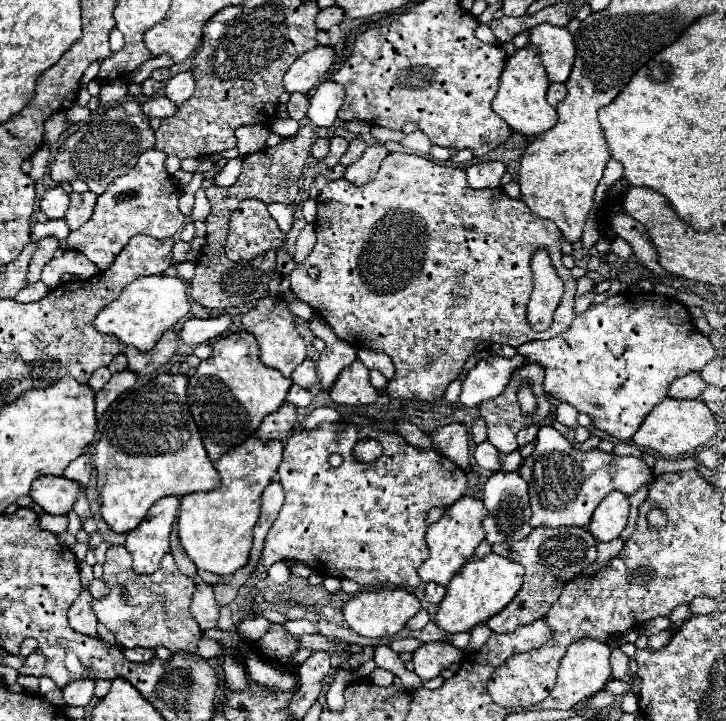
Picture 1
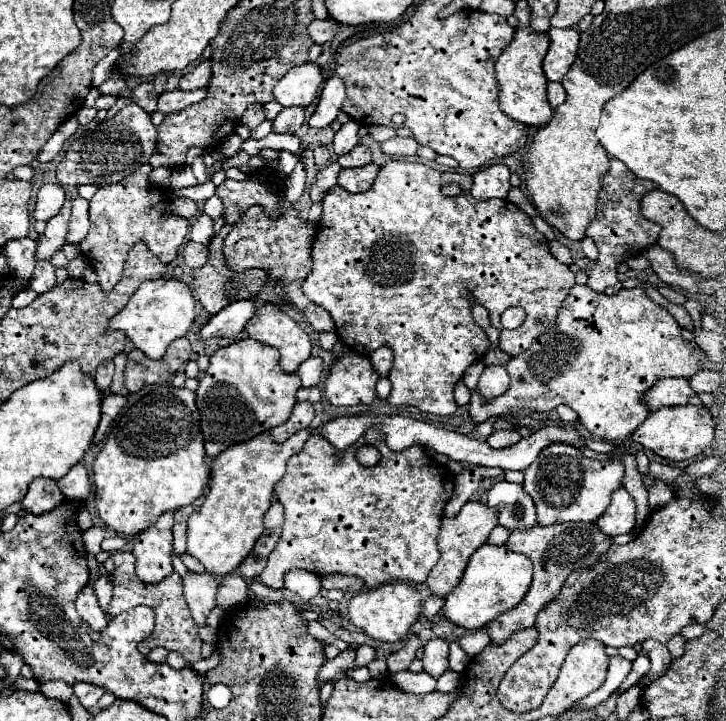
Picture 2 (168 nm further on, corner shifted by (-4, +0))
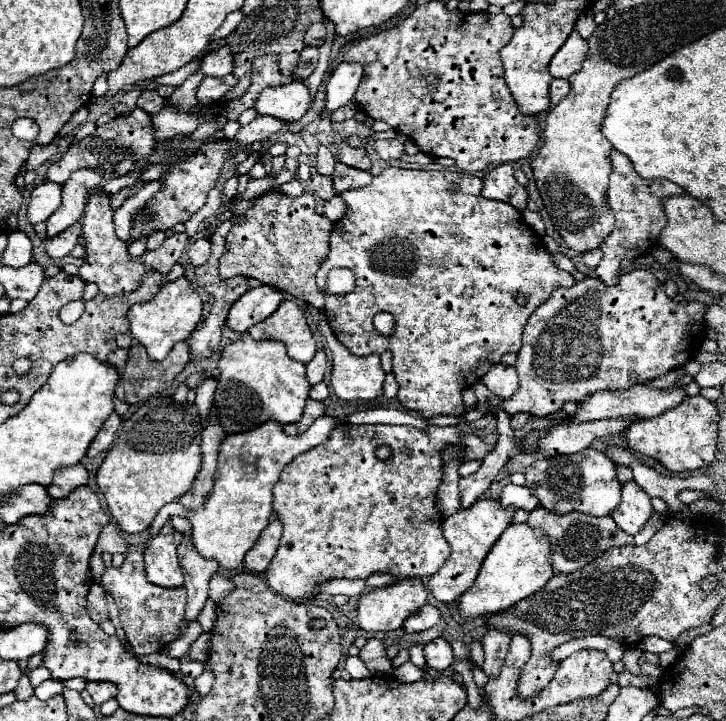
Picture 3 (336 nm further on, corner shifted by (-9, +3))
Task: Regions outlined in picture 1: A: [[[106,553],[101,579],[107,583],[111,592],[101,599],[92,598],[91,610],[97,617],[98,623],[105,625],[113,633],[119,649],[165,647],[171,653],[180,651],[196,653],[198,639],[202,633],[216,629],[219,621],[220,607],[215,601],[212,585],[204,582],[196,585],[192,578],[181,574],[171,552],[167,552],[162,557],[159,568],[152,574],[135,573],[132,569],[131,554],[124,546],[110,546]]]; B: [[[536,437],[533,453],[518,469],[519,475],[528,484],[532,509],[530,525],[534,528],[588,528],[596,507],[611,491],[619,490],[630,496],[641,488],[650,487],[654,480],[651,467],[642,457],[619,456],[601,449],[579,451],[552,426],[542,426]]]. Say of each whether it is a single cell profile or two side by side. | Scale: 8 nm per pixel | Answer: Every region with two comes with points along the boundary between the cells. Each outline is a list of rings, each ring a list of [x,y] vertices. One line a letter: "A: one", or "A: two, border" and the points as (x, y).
A: two, border (196, 585), (190, 599), (189, 609), (191, 616), (203, 632)
B: one

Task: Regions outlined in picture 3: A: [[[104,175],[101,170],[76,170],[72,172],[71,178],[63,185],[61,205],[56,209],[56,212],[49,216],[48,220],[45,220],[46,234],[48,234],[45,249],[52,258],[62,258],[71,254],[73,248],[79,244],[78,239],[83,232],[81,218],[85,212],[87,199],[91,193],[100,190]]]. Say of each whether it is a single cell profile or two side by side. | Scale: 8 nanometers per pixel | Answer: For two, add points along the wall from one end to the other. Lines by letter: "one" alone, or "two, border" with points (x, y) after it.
A: two, border (80, 221), (72, 223), (55, 236), (47, 238)

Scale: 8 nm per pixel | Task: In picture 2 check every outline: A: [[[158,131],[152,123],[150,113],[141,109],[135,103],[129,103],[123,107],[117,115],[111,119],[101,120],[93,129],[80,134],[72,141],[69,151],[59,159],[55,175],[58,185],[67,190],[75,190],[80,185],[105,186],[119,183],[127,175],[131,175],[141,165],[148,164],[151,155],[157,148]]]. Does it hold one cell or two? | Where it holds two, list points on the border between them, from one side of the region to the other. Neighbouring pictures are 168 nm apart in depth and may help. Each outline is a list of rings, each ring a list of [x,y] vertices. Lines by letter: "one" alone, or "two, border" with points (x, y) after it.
A: one

